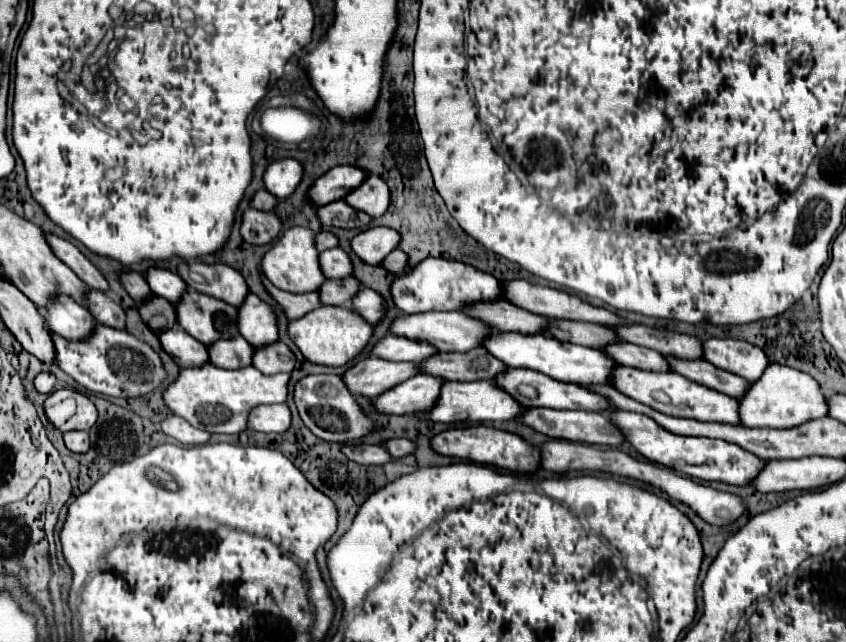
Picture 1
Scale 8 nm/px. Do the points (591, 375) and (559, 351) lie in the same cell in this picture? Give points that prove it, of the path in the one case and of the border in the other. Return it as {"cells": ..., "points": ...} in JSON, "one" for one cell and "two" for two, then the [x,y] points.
{"cells":"one","points":[[578,370]]}

